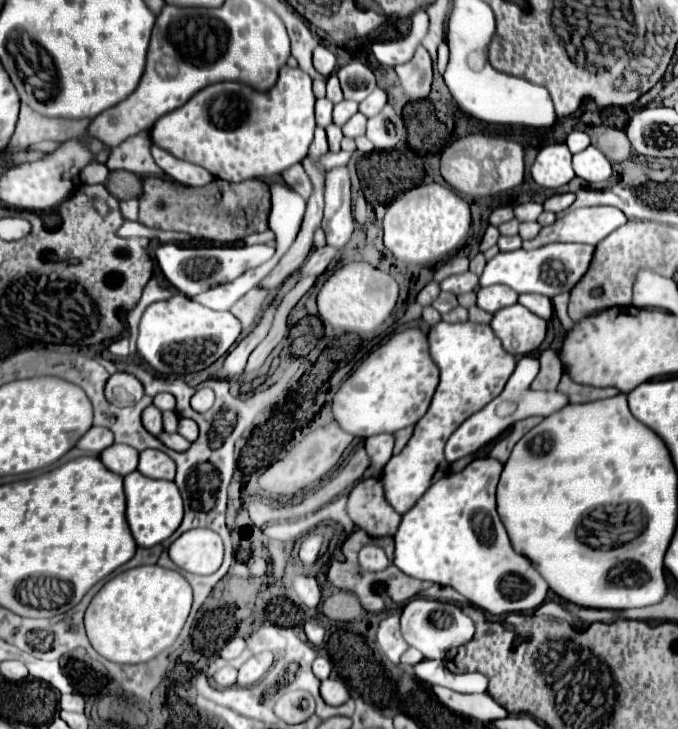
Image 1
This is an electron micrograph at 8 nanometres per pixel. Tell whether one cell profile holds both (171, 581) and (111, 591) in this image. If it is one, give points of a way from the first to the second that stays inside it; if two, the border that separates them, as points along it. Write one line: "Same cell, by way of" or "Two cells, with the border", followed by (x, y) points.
Same cell, by way of (122, 586)

